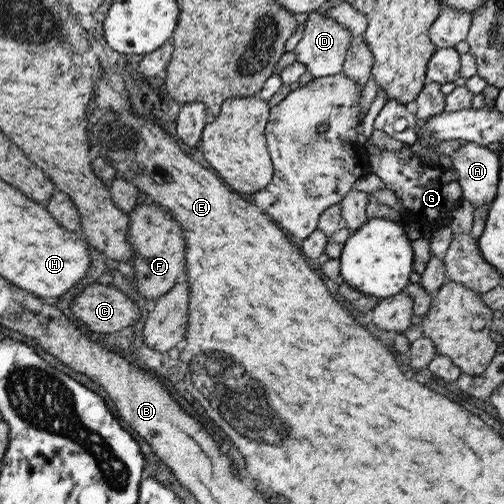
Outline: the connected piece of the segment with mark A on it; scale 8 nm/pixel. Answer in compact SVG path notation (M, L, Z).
M462 142L461 148L457 148L450 158L462 198L473 203L475 208L480 204L489 206L499 180L498 157L482 145Z

